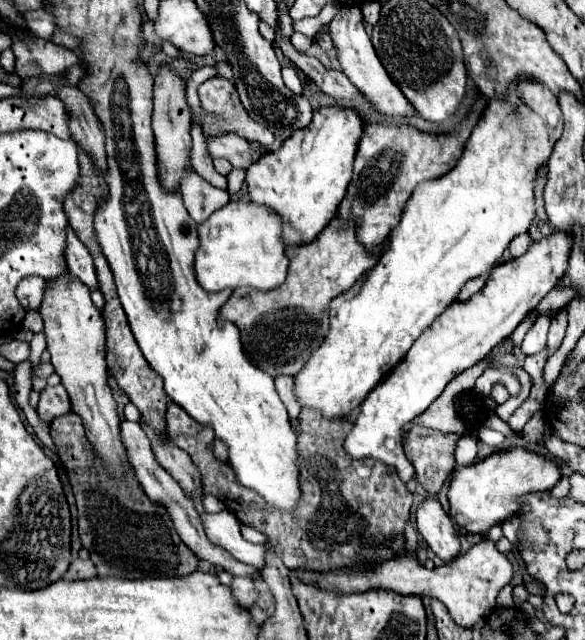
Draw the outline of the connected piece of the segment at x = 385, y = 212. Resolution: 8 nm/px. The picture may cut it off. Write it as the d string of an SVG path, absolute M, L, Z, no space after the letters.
M480 95L476 113L462 125L462 129L454 135L430 135L422 133L408 125L390 125L390 123L368 123L358 141L354 175L348 185L346 197L338 207L338 219L352 219L356 227L358 243L370 251L378 253L378 249L386 243L390 229L400 221L400 213L414 187L428 179L438 179L446 175L460 159L466 139L470 137L470 129L474 127L478 113L486 107L486 97Z

